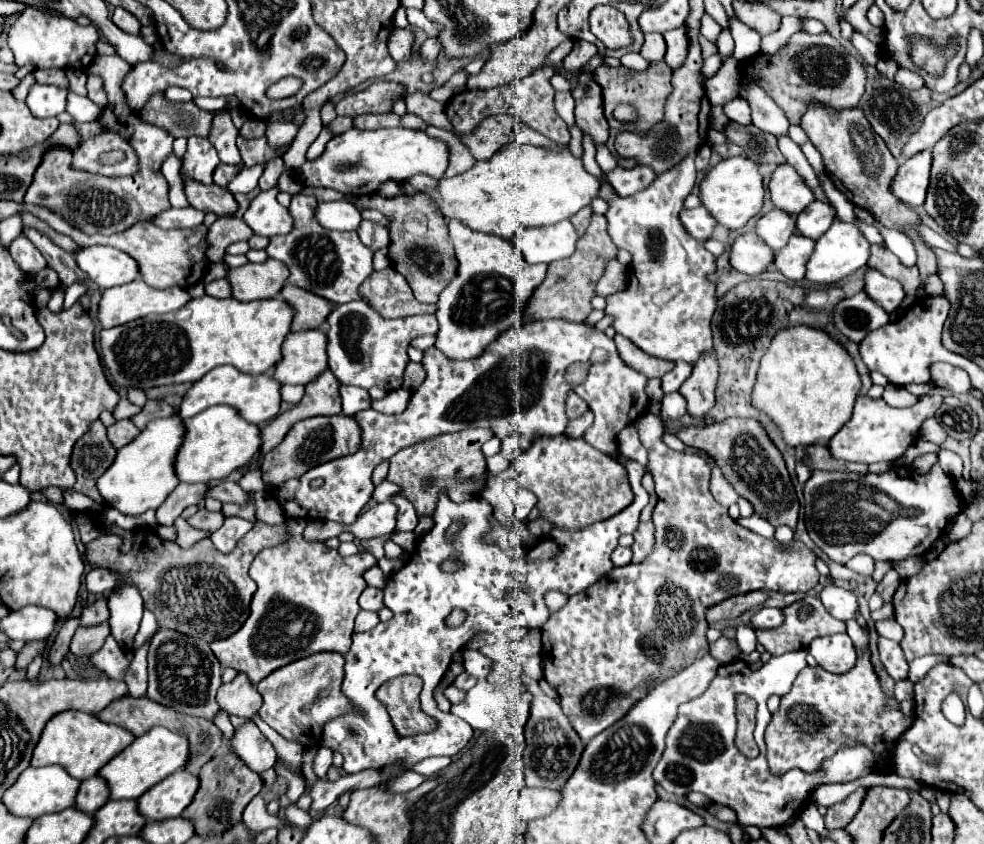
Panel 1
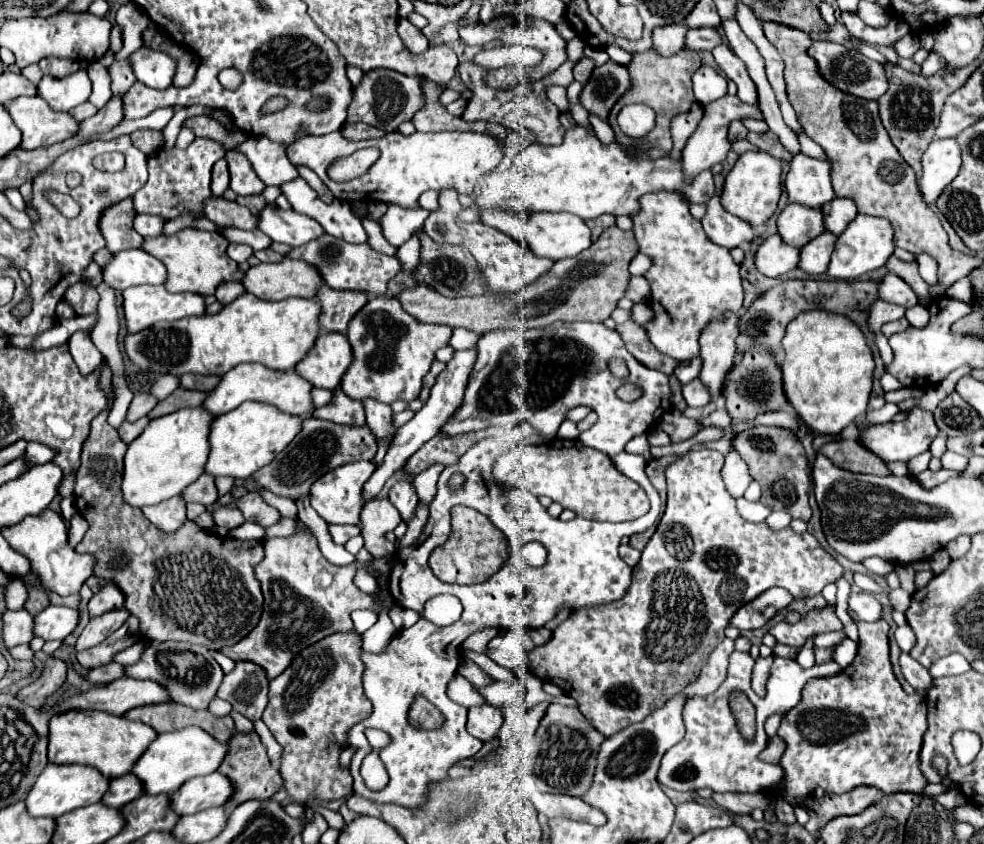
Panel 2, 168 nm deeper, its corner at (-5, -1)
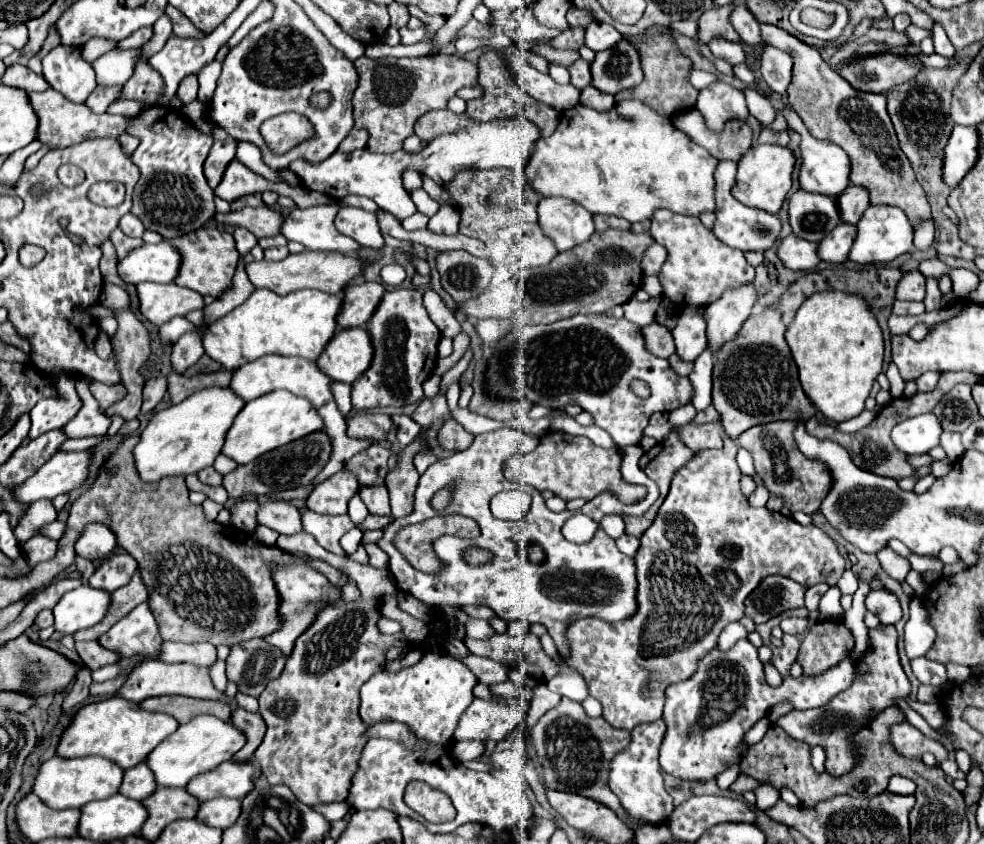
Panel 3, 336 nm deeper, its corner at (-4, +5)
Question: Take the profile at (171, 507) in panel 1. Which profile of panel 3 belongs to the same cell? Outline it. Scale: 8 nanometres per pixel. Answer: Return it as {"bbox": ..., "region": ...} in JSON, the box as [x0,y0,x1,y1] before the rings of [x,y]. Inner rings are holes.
{"bbox":[198,466,222,486],"region":[[[210,466],[210,468],[204,468],[202,472],[198,472],[198,480],[206,486],[220,486],[222,484],[222,476]]]}

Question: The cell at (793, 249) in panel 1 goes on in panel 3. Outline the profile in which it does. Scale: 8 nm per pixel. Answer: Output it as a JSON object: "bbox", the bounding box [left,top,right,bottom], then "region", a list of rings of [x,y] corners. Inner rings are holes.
{"bbox":[818,224,856,264],"region":[[[838,224],[832,232],[828,232],[828,236],[824,236],[824,240],[818,242],[820,260],[828,264],[846,262],[854,236],[856,236],[854,224]]]}

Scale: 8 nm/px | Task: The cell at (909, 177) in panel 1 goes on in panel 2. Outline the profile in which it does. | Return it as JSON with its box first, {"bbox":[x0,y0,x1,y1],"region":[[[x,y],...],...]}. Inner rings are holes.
{"bbox":[919,138,961,204],"region":[[[955,138],[933,140],[923,154],[923,176],[919,180],[921,192],[929,204],[935,204],[939,194],[953,178],[959,174],[961,168],[961,148]]]}

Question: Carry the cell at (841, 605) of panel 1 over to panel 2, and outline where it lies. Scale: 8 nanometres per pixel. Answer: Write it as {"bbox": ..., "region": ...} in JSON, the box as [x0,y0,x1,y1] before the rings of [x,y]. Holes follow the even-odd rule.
{"bbox":[849,592,883,622],"region":[[[867,592],[851,594],[851,598],[849,598],[849,616],[855,622],[859,622],[859,620],[877,622],[877,620],[881,620],[881,614],[883,614],[883,606],[881,606],[879,600],[875,600],[873,594],[867,594]]]}

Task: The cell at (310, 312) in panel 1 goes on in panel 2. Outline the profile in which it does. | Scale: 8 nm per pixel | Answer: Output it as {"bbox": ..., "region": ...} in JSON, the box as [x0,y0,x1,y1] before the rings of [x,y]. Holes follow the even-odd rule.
{"bbox":[317,284,369,332],"region":[[[323,284],[317,292],[317,300],[321,304],[319,322],[323,332],[347,332],[347,324],[369,302],[369,296],[367,292],[333,290]]]}

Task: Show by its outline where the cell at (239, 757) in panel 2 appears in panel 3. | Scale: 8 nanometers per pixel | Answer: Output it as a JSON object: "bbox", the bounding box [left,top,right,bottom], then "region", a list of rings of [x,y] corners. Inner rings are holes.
{"bbox":[232,708,266,762],"region":[[[236,708],[232,712],[232,724],[236,728],[240,728],[246,736],[246,746],[236,752],[236,758],[232,758],[234,762],[248,762],[252,760],[256,748],[262,744],[262,738],[264,738],[264,732],[266,732],[266,724],[262,720],[260,714],[254,714],[254,712],[246,712],[244,708]]]}

